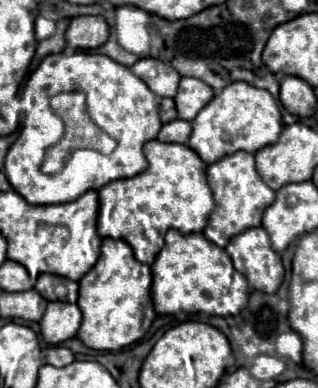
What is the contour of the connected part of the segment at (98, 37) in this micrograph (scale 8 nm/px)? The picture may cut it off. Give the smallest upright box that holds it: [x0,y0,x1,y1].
[65,16,109,50]

